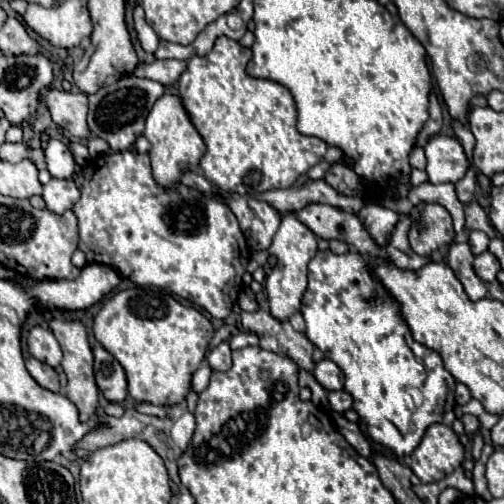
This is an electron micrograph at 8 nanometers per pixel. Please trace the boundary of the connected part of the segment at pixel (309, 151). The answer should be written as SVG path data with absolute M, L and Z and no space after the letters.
M219 36L213 50L207 56L193 56L187 70L179 78L179 98L187 110L193 126L201 134L207 152L201 158L201 170L207 180L217 188L239 194L255 196L273 188L291 188L301 174L315 166L327 150L327 144L315 136L303 136L297 132L297 110L291 92L271 80L253 78L245 72L245 66L251 58L251 50L243 48L237 40Z

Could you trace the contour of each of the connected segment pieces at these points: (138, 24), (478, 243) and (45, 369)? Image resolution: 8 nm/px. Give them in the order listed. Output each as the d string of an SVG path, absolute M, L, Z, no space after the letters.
M137 5L133 11L133 19L135 29L137 31L138 39L142 48L149 53L154 53L159 44L159 38L154 30L147 24L145 20L144 10L141 6Z
M473 230L469 232L469 246L471 246L471 252L473 254L481 254L487 250L487 244L489 244L489 238L485 232L479 232L479 230Z
M35 358L25 360L25 366L27 366L29 374L35 378L35 382L39 386L43 386L43 388L47 388L51 392L59 392L59 378L57 378L57 372L51 366L47 366L47 364L43 364L43 362L35 360Z

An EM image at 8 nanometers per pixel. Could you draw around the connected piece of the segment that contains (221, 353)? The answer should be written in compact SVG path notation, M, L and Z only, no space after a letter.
M221 342L219 346L215 346L209 352L207 362L209 362L211 370L215 370L215 372L229 370L231 368L231 348L229 348L229 342Z

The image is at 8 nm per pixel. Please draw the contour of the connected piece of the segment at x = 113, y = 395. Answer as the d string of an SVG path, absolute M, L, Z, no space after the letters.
M99 344L95 354L95 382L109 402L123 402L127 398L127 378L121 364Z

